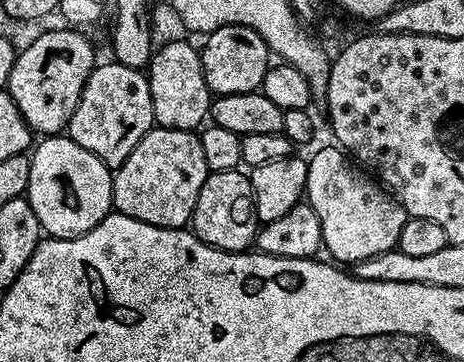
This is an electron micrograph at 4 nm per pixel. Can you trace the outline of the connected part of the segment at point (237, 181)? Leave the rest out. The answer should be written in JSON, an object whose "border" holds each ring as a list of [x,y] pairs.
{"border":[[[245,171],[210,172],[204,186],[200,186],[200,198],[196,198],[192,231],[208,246],[225,252],[245,252],[255,243],[260,231],[260,221],[254,205],[254,191]]]}

